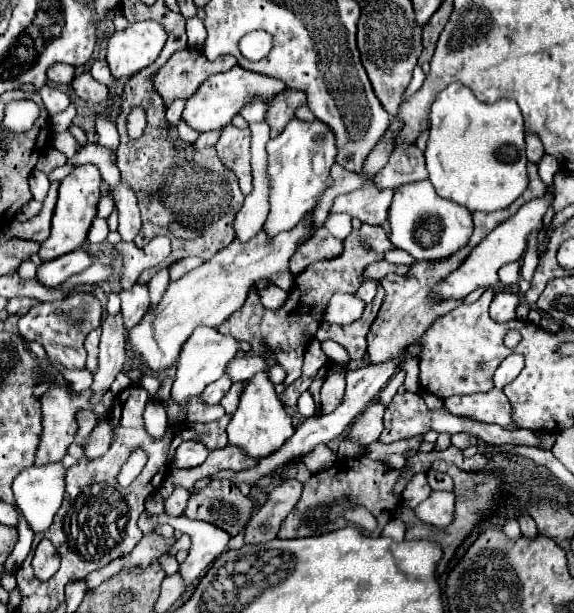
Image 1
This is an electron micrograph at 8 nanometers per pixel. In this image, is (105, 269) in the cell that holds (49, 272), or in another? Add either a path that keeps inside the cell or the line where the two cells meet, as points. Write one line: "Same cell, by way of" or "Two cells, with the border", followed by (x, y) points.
Two cells, with the border (57, 287), (59, 284), (62, 284), (62, 281), (91, 266), (95, 258)

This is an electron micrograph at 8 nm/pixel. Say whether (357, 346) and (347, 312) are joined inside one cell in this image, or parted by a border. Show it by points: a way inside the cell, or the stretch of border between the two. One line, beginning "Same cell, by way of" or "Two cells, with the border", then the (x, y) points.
Two cells, with the border (324, 319), (327, 322), (332, 322), (333, 324), (350, 324), (351, 322), (358, 320), (358, 317), (362, 316), (362, 313), (364, 312), (366, 305)

